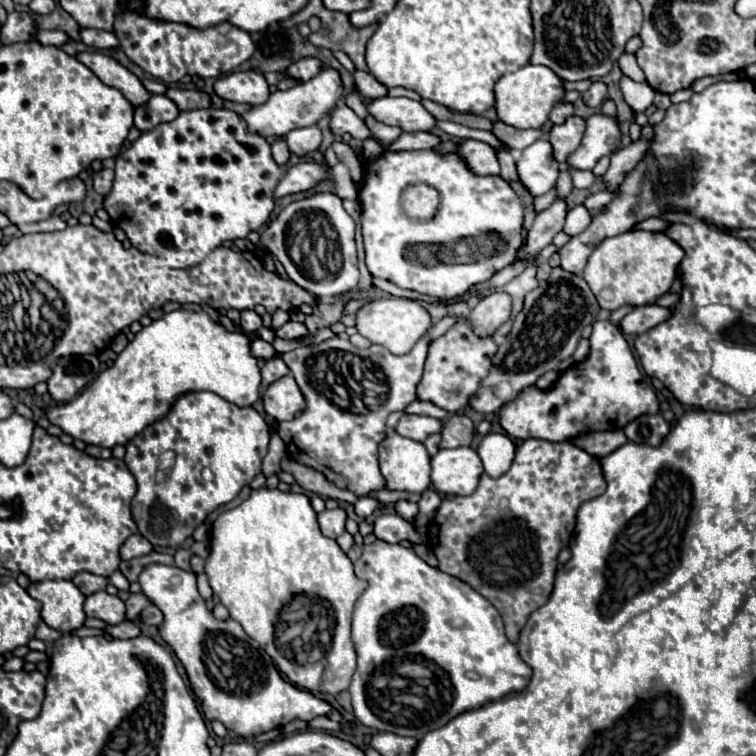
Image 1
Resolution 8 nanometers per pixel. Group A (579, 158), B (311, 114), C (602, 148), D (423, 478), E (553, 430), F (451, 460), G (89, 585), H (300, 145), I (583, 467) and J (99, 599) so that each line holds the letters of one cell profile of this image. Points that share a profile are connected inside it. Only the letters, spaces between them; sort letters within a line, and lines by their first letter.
A C
B
D
E
F
G
H
I
J

